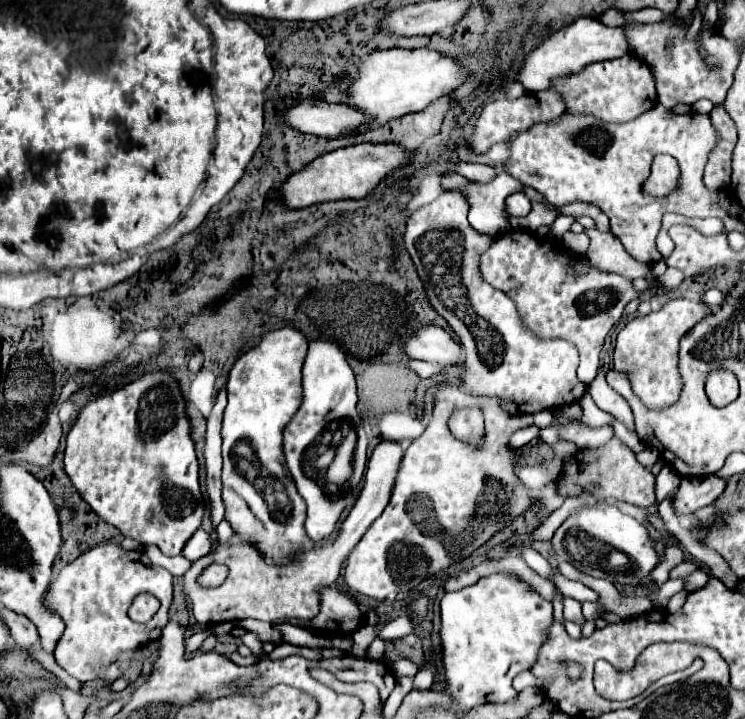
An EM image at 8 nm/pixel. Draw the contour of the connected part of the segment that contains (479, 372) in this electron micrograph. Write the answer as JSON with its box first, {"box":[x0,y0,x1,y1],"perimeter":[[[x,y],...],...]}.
{"box":[404,190,586,412],"perimeter":[[[444,190],[438,200],[418,208],[408,216],[404,232],[404,246],[418,270],[418,276],[428,294],[428,302],[448,322],[448,326],[458,336],[458,342],[466,350],[462,374],[464,390],[472,396],[498,398],[502,406],[514,406],[514,410],[518,412],[524,410],[524,404],[532,404],[532,412],[540,412],[552,406],[578,402],[586,390],[586,386],[576,378],[578,350],[566,340],[538,340],[518,318],[514,302],[504,292],[482,282],[478,258],[494,242],[494,236],[478,234],[476,230],[472,230],[466,220],[468,210],[470,204],[460,190]]]}

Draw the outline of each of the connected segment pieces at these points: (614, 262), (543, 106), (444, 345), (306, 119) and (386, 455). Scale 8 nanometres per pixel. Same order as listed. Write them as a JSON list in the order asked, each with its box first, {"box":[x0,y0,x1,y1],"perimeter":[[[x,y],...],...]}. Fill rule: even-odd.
[{"box":[584,230,652,280],"perimeter":[[[584,230],[590,240],[592,246],[588,252],[590,262],[594,262],[600,270],[604,272],[618,272],[630,280],[636,278],[650,278],[652,276],[652,264],[642,264],[636,258],[630,258],[630,254],[626,254],[624,246],[608,232],[608,234],[598,234],[598,230]]]},{"box":[468,90,566,154],"perimeter":[[[544,90],[544,92],[530,92],[524,94],[516,100],[494,100],[490,104],[484,106],[484,110],[480,112],[476,126],[474,126],[474,134],[472,140],[468,144],[468,150],[474,154],[484,154],[492,144],[496,142],[506,142],[512,134],[518,134],[526,128],[530,128],[536,122],[550,122],[552,118],[558,118],[560,114],[566,112],[566,102],[562,98],[562,94],[554,92],[554,90]]]},{"box":[404,326,462,364],"perimeter":[[[420,326],[404,342],[404,352],[408,358],[418,358],[438,364],[458,364],[462,348],[438,326]]]},{"box":[284,100,366,138],"perimeter":[[[298,100],[284,114],[286,126],[302,130],[302,134],[316,134],[338,138],[358,124],[366,122],[364,114],[342,104],[328,104],[324,100]]]},{"box":[182,440,404,624],"perimeter":[[[382,440],[374,452],[370,454],[366,476],[364,476],[364,488],[340,524],[340,530],[334,532],[334,536],[322,540],[316,544],[316,548],[310,550],[296,550],[292,562],[286,564],[266,564],[266,558],[252,542],[238,542],[224,548],[216,548],[210,554],[202,556],[200,560],[192,562],[190,570],[182,576],[184,580],[184,594],[188,596],[192,604],[192,614],[200,624],[220,624],[226,620],[236,618],[256,618],[262,622],[286,622],[286,620],[308,620],[314,618],[320,610],[320,590],[324,586],[330,586],[340,576],[340,568],[346,560],[346,556],[352,552],[352,548],[360,542],[364,532],[370,528],[370,524],[384,512],[390,500],[390,490],[394,486],[394,476],[398,470],[398,464],[404,456],[404,450],[400,442]],[[210,564],[226,564],[230,568],[230,574],[226,582],[218,588],[200,588],[196,578],[202,574],[202,570]]]}]

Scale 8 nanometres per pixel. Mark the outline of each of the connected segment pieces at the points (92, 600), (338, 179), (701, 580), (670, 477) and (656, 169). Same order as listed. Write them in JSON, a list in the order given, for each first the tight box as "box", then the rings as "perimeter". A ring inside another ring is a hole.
[{"box":[46,544,172,682],"perimeter":[[[98,544],[54,576],[46,602],[66,624],[54,648],[56,664],[80,682],[88,682],[96,678],[96,662],[108,666],[120,650],[142,648],[160,638],[172,602],[172,578],[168,570],[152,566],[140,550],[122,550],[118,544]],[[140,592],[150,592],[160,600],[160,610],[146,624],[136,624],[126,614],[132,598]]]},{"box":[280,144,410,208],"perimeter":[[[358,144],[350,148],[340,148],[322,158],[316,158],[300,172],[286,178],[280,190],[280,202],[286,208],[308,208],[318,202],[340,200],[340,198],[364,198],[372,188],[394,168],[404,166],[410,152],[402,150],[400,146],[390,144]]]},{"box":[684,569,708,593],"perimeter":[[[698,569],[691,573],[689,576],[685,577],[684,581],[684,589],[690,593],[694,590],[704,587],[708,581],[708,576],[702,569]]]},{"box":[656,464,682,502],"perimeter":[[[664,464],[662,470],[656,474],[656,502],[662,502],[670,494],[670,490],[674,492],[680,480],[682,480],[680,474],[674,472],[668,464]]]},{"box":[646,154,679,196],"perimeter":[[[658,154],[654,156],[652,174],[646,180],[646,190],[654,196],[664,196],[676,186],[679,175],[678,162],[668,154]]]}]

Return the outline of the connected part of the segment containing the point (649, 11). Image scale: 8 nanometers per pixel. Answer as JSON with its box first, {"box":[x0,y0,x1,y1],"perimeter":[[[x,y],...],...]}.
{"box":[626,8,664,22],"perimeter":[[[644,8],[644,10],[638,10],[638,12],[632,12],[626,16],[628,20],[638,20],[638,22],[658,22],[658,18],[662,20],[664,14],[656,8]]]}

